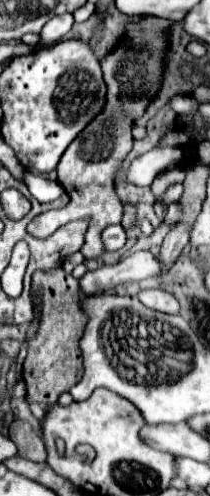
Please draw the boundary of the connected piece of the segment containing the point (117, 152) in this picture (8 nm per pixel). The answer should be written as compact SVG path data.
M145 17L143 23L129 25L127 35L119 43L119 47L101 61L107 83L107 105L103 113L99 113L69 145L69 151L63 153L57 165L57 177L61 187L69 195L69 203L63 209L43 213L41 221L37 221L35 217L35 221L29 223L31 235L49 237L55 229L69 221L87 219L91 223L91 259L103 255L103 229L121 223L123 217L123 207L119 195L115 193L113 175L117 173L117 167L123 163L127 153L133 149L131 125L145 113L147 103L159 91L163 77L163 57L169 45L169 25L169 21L157 17Z

